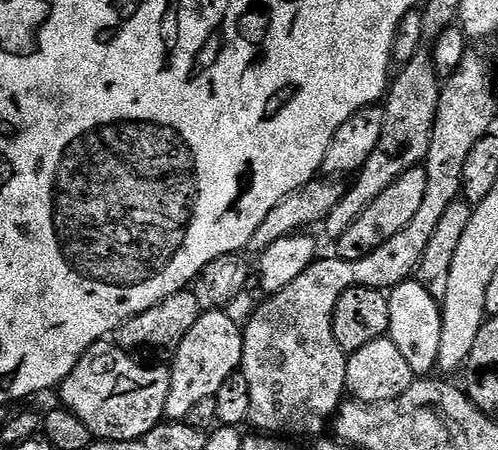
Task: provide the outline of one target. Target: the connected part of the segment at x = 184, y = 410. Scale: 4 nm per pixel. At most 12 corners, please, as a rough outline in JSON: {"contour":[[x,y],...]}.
{"contour":[[199,315],[169,366],[166,421],[184,421],[242,367],[243,330]]}

